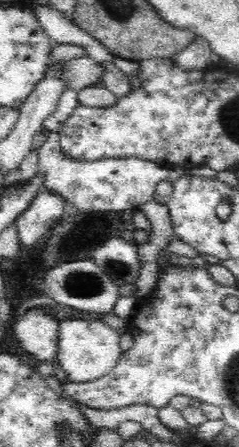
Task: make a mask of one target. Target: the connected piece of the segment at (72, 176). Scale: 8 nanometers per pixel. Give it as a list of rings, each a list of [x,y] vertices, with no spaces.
[[[58,131],[49,132],[47,139],[38,150],[38,176],[45,179],[44,190],[65,198],[81,211],[138,210],[145,203],[154,200],[157,185],[168,178],[170,170],[167,165],[138,157],[73,160],[63,153]]]

